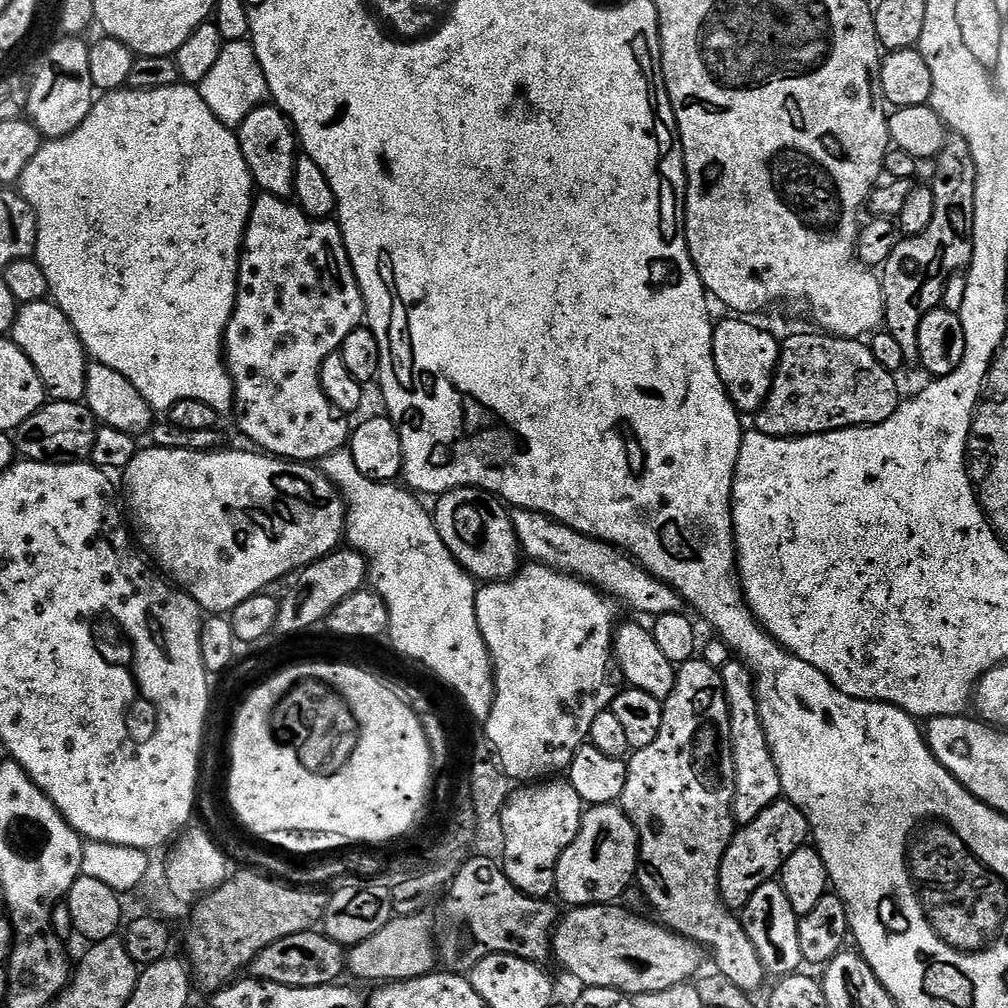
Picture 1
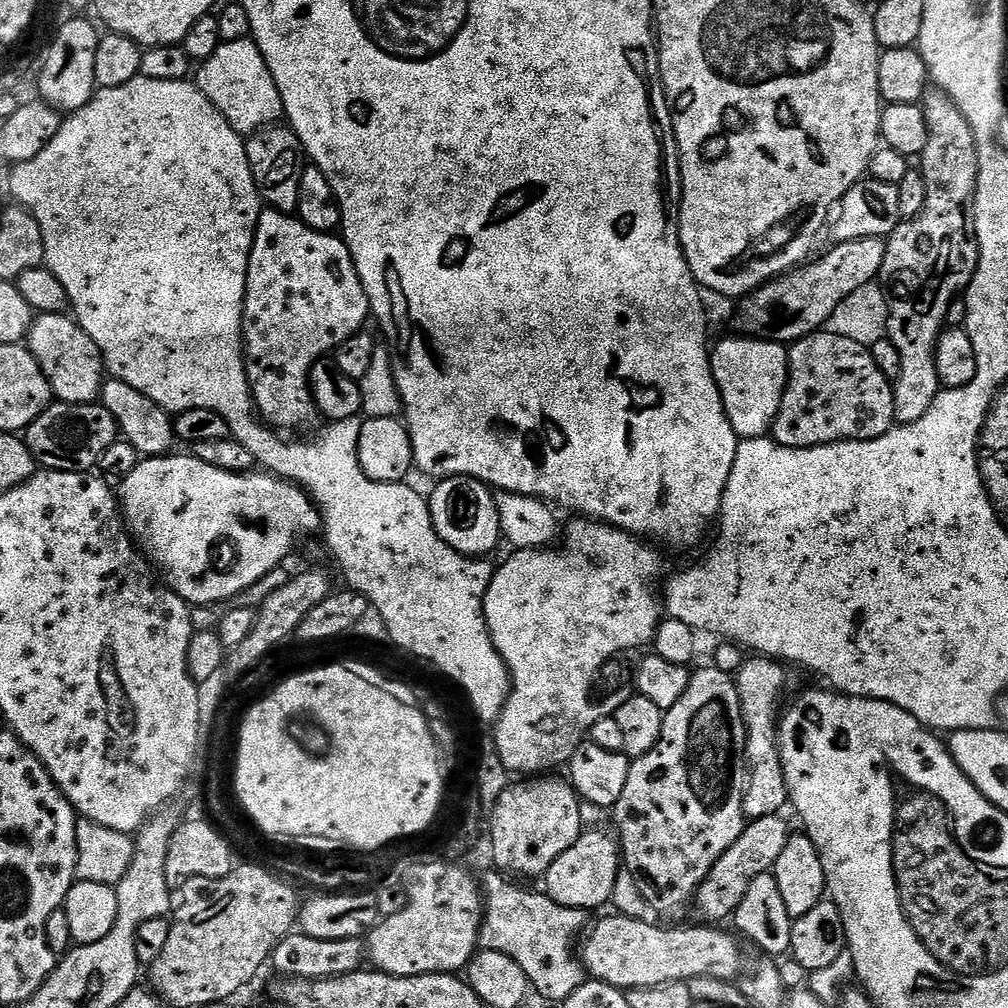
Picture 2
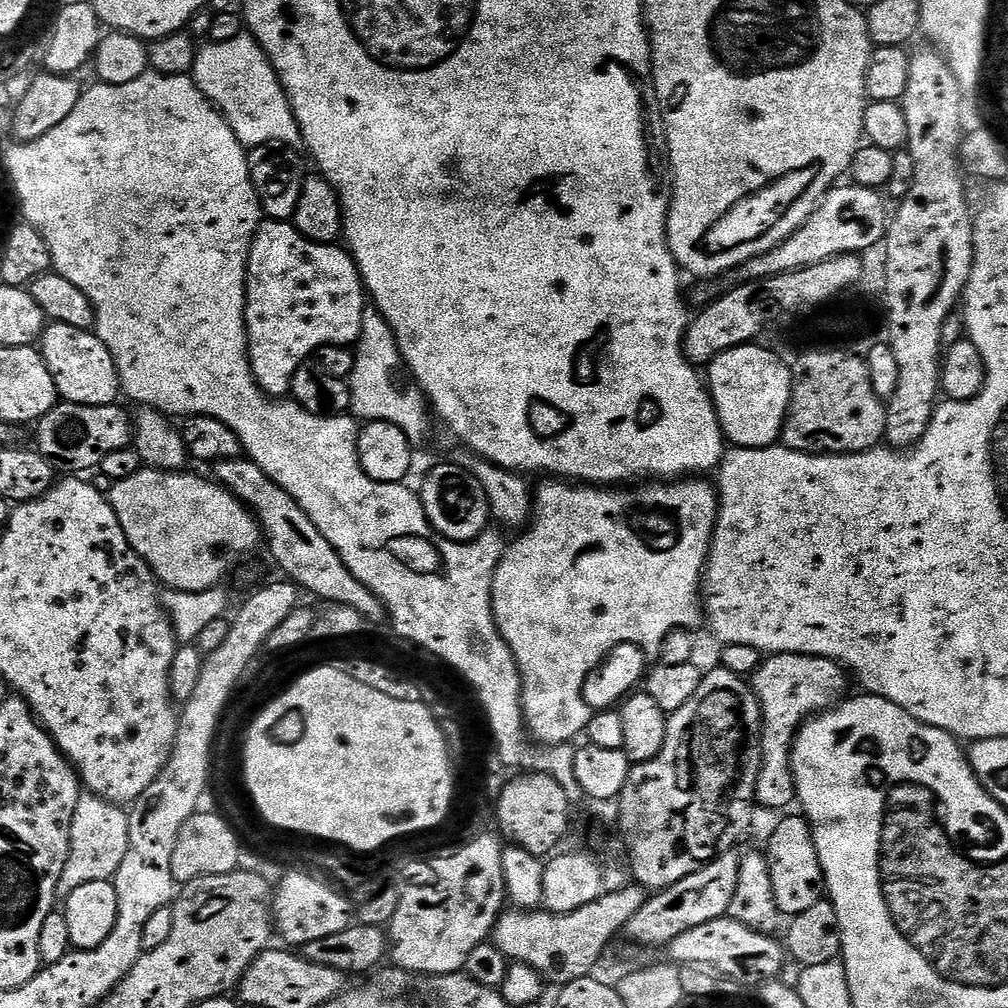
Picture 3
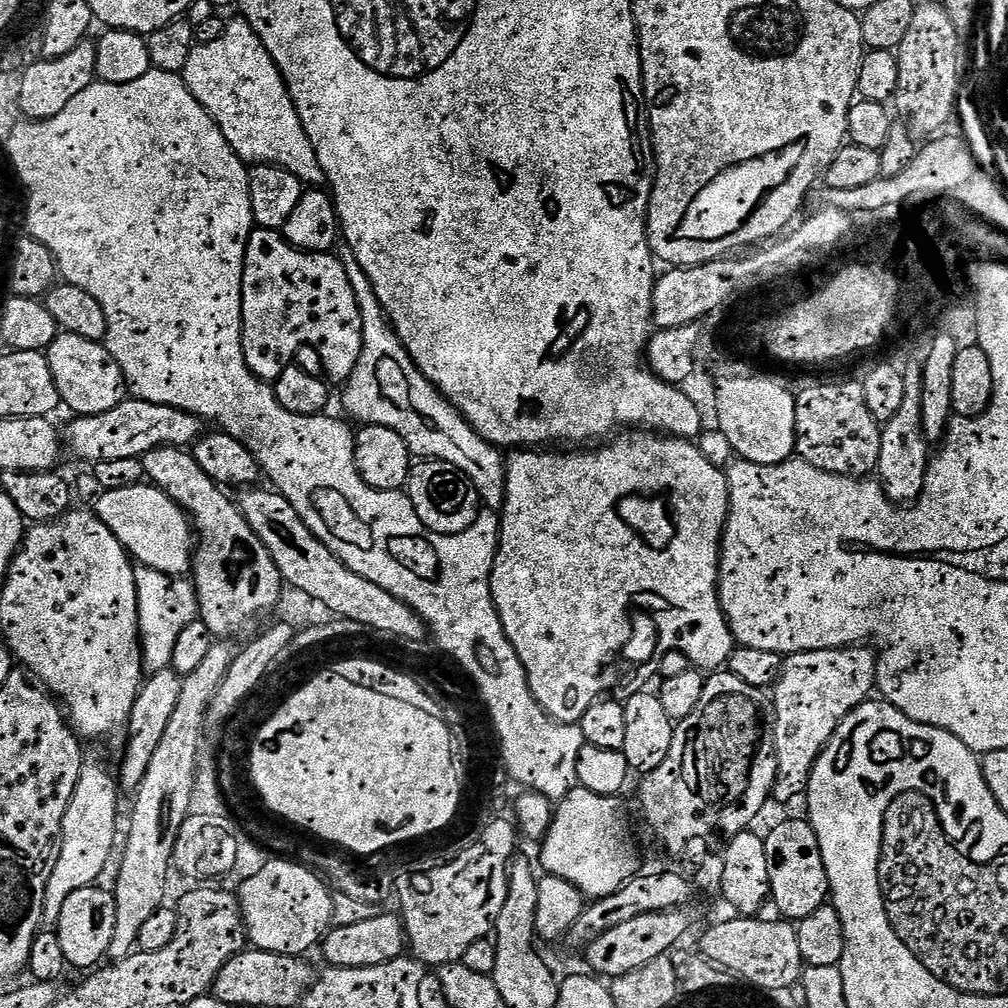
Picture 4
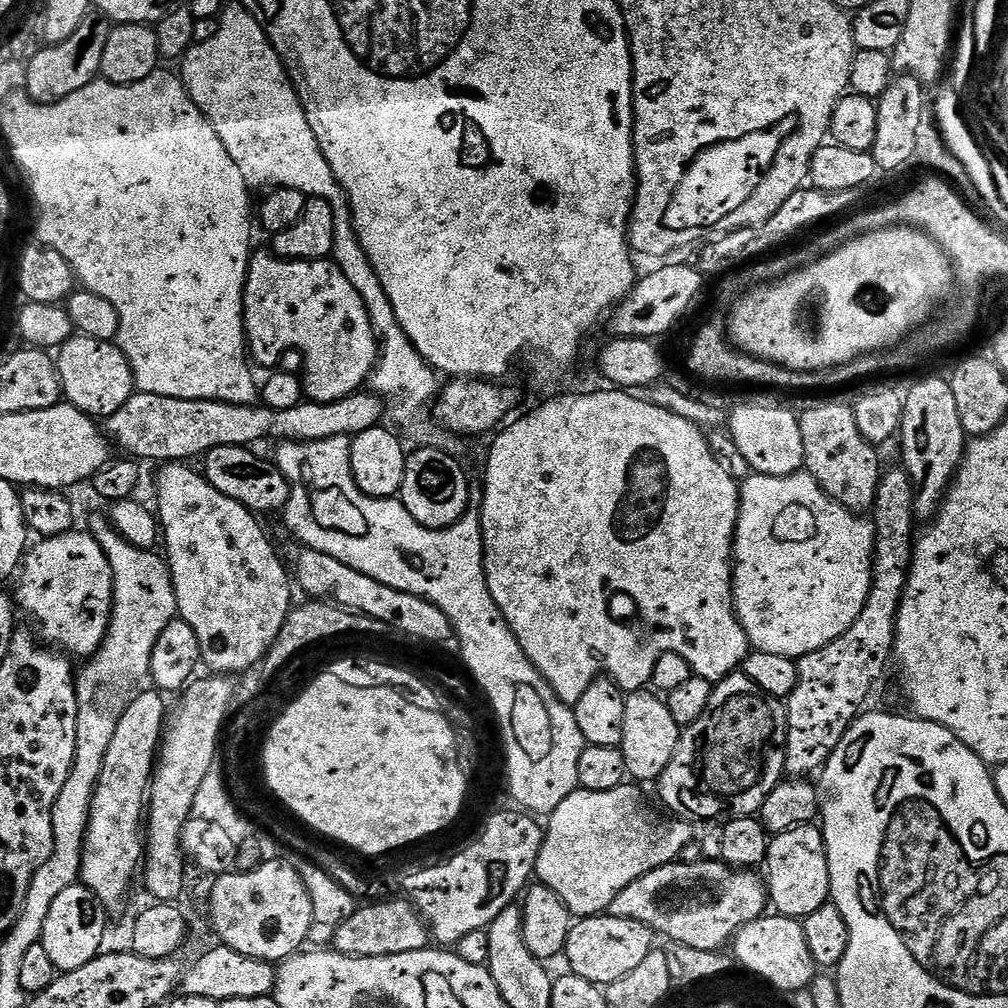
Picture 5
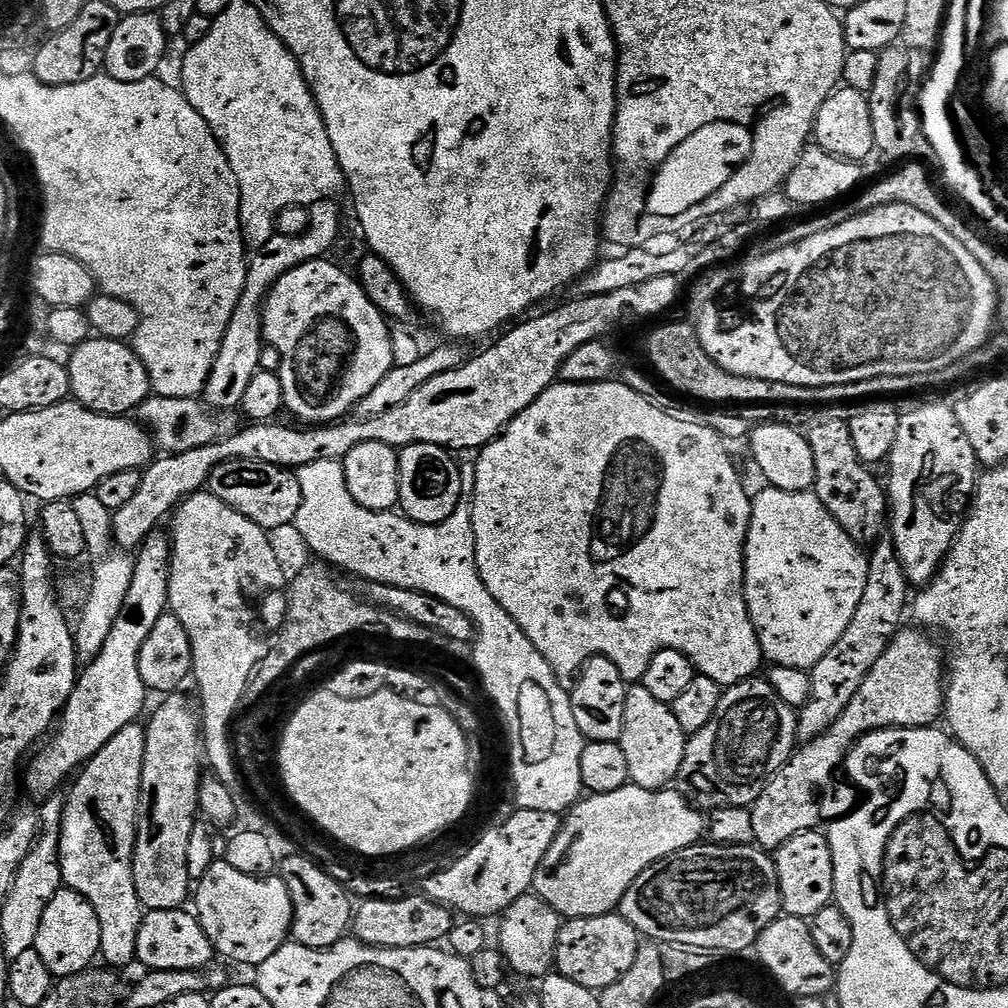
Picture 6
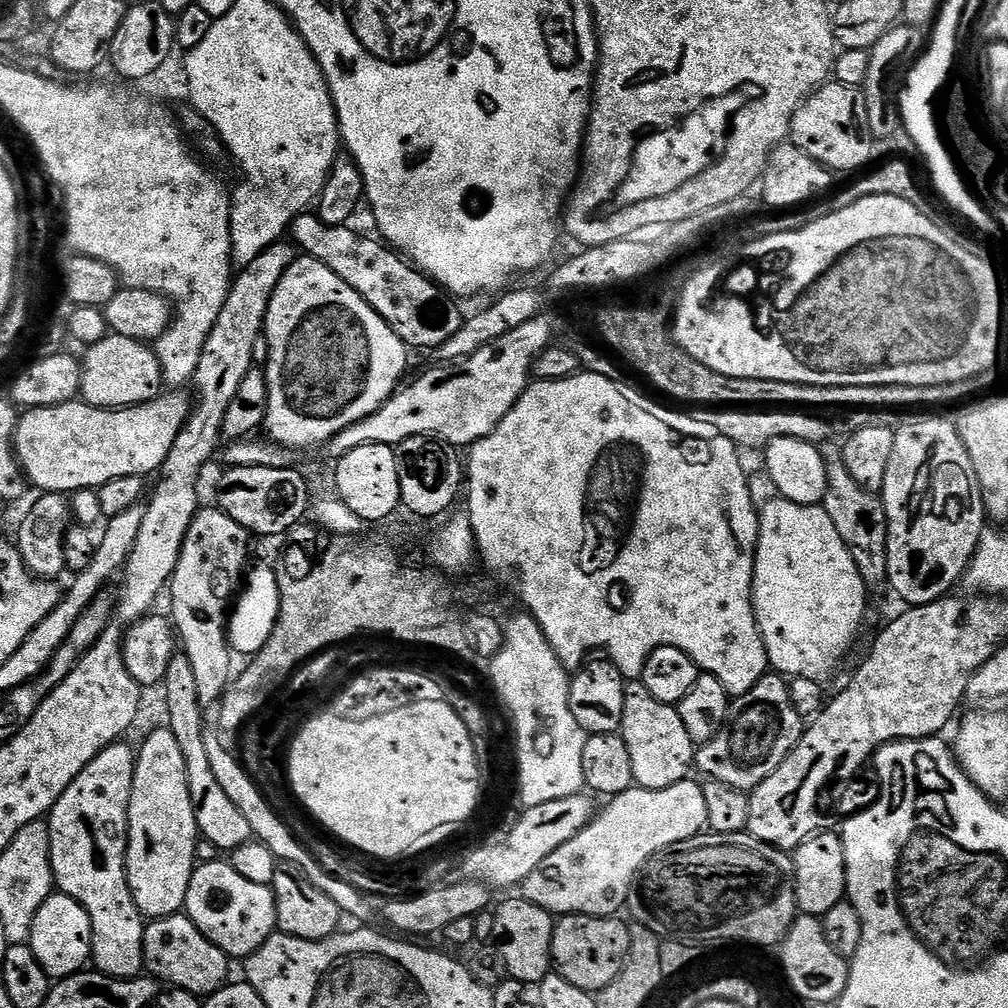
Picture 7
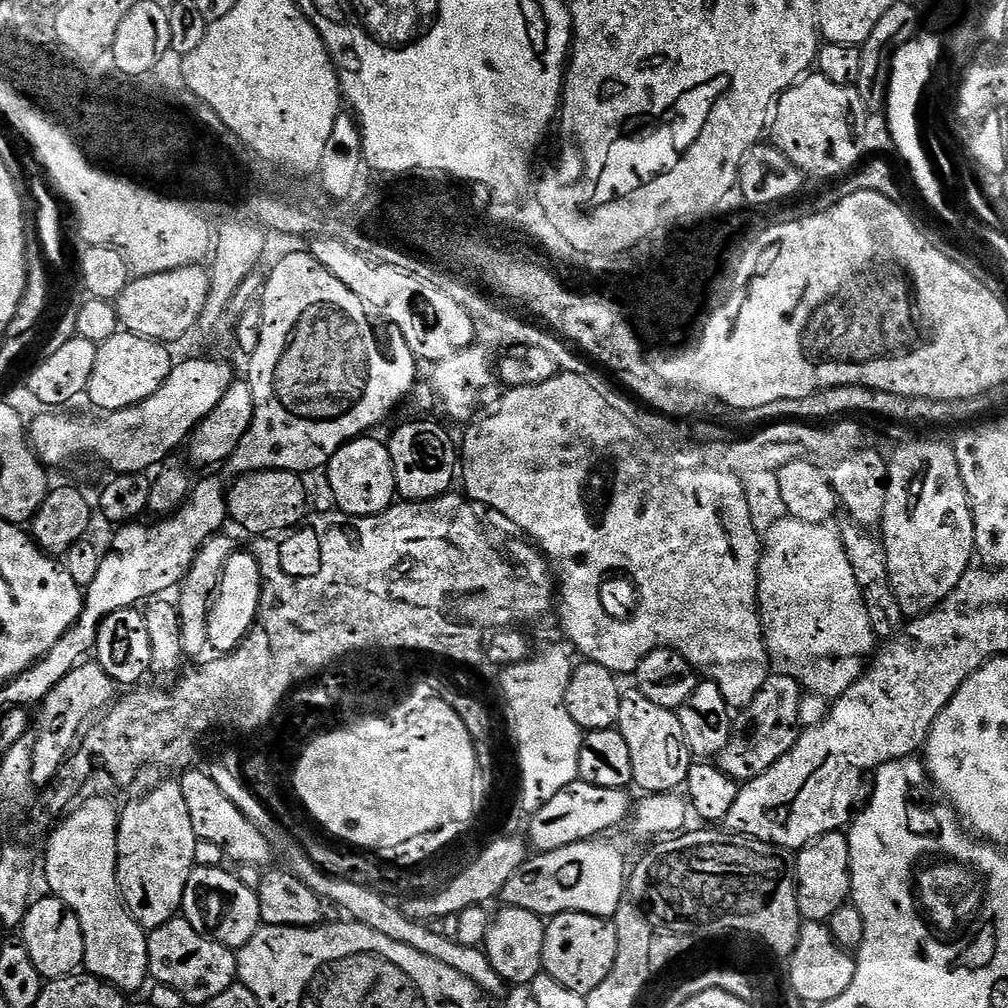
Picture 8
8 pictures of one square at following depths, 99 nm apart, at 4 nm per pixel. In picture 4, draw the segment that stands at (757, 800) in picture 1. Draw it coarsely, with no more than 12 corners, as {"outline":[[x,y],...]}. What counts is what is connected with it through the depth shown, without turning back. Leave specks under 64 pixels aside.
{"outline":[[871,647],[791,653],[774,683],[771,799],[805,795],[873,695]]}

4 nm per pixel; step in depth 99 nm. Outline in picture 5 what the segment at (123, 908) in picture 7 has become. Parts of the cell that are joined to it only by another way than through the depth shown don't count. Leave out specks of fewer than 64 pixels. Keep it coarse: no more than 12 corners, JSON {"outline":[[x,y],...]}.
{"outline":[[133,695],[94,790],[80,880],[123,906],[166,727]]}

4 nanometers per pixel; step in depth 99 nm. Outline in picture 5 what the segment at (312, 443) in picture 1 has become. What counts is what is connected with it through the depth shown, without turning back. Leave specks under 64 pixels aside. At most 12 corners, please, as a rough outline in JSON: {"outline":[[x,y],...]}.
{"outline":[[331,259],[248,262],[251,359],[306,346],[305,397],[361,391],[378,337]]}

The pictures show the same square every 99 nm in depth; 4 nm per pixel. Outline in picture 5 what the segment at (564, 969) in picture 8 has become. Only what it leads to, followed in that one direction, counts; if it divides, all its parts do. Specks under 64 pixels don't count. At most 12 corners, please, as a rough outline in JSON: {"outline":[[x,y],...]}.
{"outline":[[611,914],[573,923],[571,975],[607,986],[654,951],[652,929]]}

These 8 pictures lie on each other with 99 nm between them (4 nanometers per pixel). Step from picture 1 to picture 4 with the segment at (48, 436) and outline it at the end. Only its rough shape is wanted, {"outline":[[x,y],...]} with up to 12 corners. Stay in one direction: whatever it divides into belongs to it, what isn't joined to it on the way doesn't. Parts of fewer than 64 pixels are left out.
{"outline":[[126,398],[72,418],[62,436],[78,459],[142,458],[187,449],[205,421]]}

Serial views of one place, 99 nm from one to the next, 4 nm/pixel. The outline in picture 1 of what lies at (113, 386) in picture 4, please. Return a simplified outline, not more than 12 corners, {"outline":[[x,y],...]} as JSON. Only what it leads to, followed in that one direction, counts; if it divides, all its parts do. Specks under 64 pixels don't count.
{"outline":[[55,302],[17,311],[10,339],[52,400],[80,402],[90,357]]}

